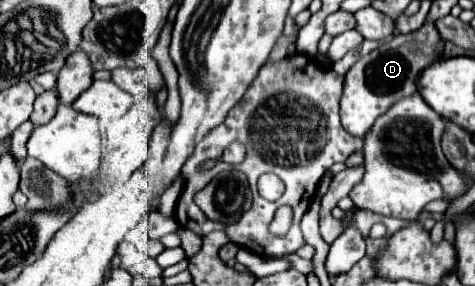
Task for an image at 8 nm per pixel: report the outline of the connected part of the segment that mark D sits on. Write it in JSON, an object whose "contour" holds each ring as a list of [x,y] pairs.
{"contour":[[[424,24],[420,30],[410,32],[410,34],[398,34],[392,38],[392,42],[384,42],[370,54],[358,58],[358,62],[348,70],[348,74],[344,78],[344,94],[340,100],[340,118],[342,118],[342,126],[348,134],[352,134],[356,138],[364,138],[366,132],[374,126],[374,120],[378,120],[384,112],[388,112],[388,108],[392,108],[400,98],[412,96],[418,90],[416,80],[418,80],[420,72],[430,64],[430,56],[434,56],[434,44],[438,44],[438,36],[440,34],[434,24]]]}

